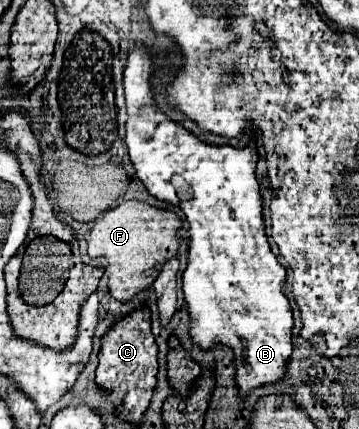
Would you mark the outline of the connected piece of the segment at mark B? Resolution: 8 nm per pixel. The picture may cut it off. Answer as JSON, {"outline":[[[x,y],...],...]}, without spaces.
{"outline":[[[135,43],[127,59],[127,69],[123,79],[125,101],[127,101],[127,125],[125,125],[127,153],[135,167],[137,177],[143,181],[147,191],[159,201],[177,205],[187,215],[191,249],[189,249],[189,265],[183,273],[183,291],[185,291],[185,305],[191,317],[189,337],[201,351],[209,351],[215,345],[227,345],[233,351],[235,383],[239,395],[245,399],[255,387],[281,381],[285,377],[287,363],[293,353],[291,345],[293,315],[291,315],[291,305],[283,295],[285,267],[271,253],[261,215],[263,203],[261,203],[259,183],[255,179],[255,165],[259,157],[253,143],[245,149],[235,149],[229,145],[223,147],[207,145],[181,125],[167,119],[159,111],[151,95],[151,85],[149,85],[151,71],[153,71],[151,53],[141,43]]]}

